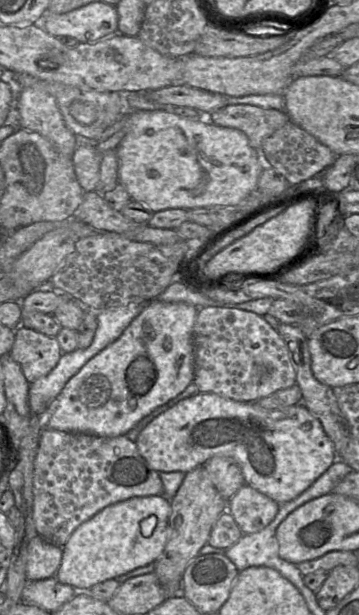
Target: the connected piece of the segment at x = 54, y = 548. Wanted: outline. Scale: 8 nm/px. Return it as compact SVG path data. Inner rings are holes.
M39 535L30 539L27 545L27 581L55 577L61 564L62 554L61 546L47 542Z

